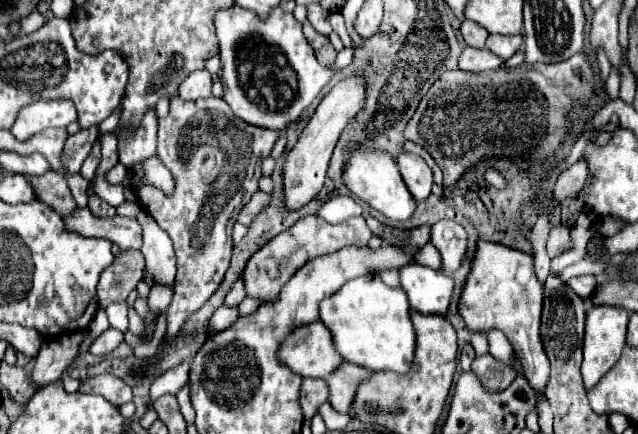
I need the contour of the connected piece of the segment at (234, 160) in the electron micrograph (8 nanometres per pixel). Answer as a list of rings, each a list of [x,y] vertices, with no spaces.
[[[175,97],[171,101],[169,115],[159,119],[159,139],[157,139],[157,157],[159,161],[171,171],[175,179],[175,191],[171,195],[165,195],[161,189],[143,183],[139,187],[139,205],[159,221],[159,227],[171,237],[173,249],[177,255],[177,279],[173,287],[173,299],[171,305],[165,311],[167,317],[167,333],[163,337],[165,343],[171,343],[187,317],[191,317],[197,309],[203,307],[203,303],[217,291],[219,283],[223,281],[225,271],[229,269],[231,261],[231,249],[233,249],[233,225],[237,221],[237,215],[241,209],[249,203],[255,191],[259,191],[259,179],[261,173],[261,161],[271,155],[271,149],[275,141],[279,139],[279,131],[263,129],[249,125],[233,115],[231,107],[217,97],[209,97],[203,101],[183,101],[181,97]]]

